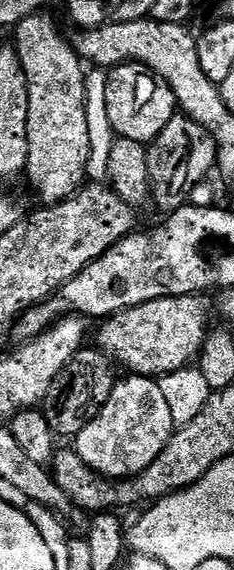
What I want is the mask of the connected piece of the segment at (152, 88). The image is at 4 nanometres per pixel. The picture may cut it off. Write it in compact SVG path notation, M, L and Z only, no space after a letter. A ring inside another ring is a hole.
M138 63L120 64L108 73L106 104L108 127L113 127L117 136L131 138L143 145L152 142L179 112L171 86L162 76Z

